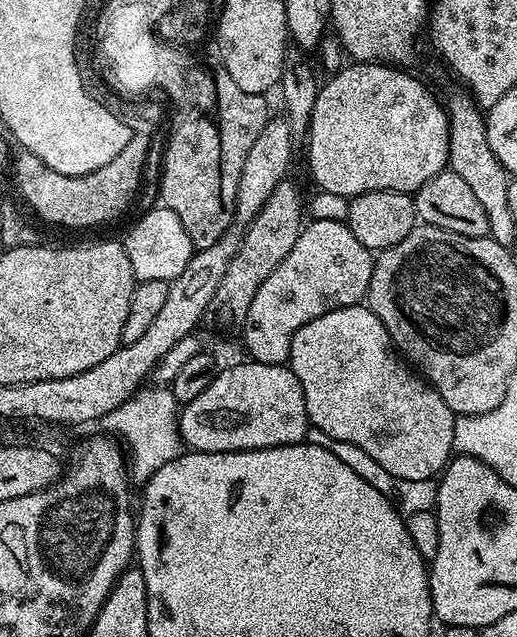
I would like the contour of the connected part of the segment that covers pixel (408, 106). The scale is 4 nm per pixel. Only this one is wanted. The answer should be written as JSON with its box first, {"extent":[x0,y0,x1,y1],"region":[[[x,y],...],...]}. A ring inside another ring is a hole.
{"extent":[305,62,449,198],"region":[[[351,62],[338,69],[335,76],[327,85],[320,87],[316,96],[316,105],[313,106],[311,126],[305,139],[307,146],[307,168],[311,171],[311,176],[315,179],[315,184],[323,192],[328,192],[331,196],[343,196],[350,198],[360,196],[373,190],[393,190],[394,192],[405,192],[414,194],[429,178],[441,174],[448,167],[449,158],[449,120],[447,109],[439,102],[438,98],[422,84],[415,76],[410,76],[407,72],[402,72],[402,67],[388,66],[383,62]]]}

